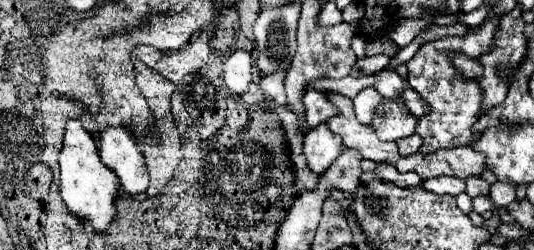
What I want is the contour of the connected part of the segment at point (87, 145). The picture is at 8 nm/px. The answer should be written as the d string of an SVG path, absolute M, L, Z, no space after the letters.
M67 120L63 150L59 154L59 166L61 166L61 196L69 212L81 222L91 224L97 234L105 234L109 224L117 216L115 202L119 200L119 180L115 172L101 162L93 136L81 126L79 120Z

